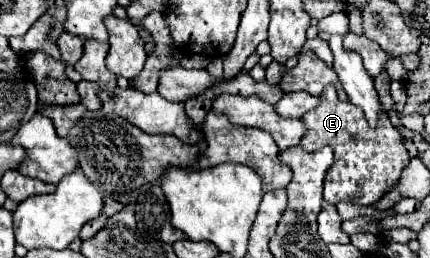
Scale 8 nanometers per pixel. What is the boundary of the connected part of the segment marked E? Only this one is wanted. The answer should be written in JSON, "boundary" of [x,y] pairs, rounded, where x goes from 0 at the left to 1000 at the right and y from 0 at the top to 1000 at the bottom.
{"boundary":[[[772,329],[744,364],[744,403],[730,426],[712,434],[698,465],[712,488],[712,519],[698,550],[702,574],[735,581],[763,558],[777,581],[777,636],[763,651],[753,690],[753,775],[767,791],[870,791],[926,705],[935,651],[953,628],[940,543],[907,481],[893,426],[884,426],[879,481],[874,496],[865,496],[837,419],[828,419],[819,395],[791,395],[781,341]]]}

